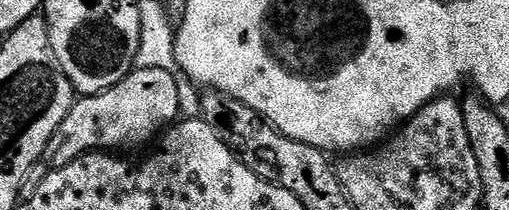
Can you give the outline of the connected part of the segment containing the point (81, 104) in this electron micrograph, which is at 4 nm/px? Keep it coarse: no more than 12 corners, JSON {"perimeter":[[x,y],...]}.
{"perimeter":[[136,68],[80,96],[54,130],[49,169],[140,148],[180,116],[177,77]]}

